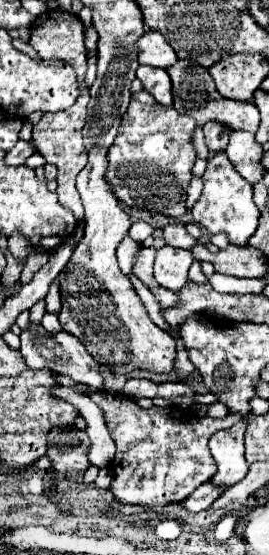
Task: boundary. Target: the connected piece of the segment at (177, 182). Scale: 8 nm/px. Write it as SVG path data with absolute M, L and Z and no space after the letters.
M147 91L133 93L117 137L107 153L109 169L105 179L113 195L129 207L141 207L169 217L185 215L187 187L195 163L195 149L191 145L195 127L189 115L157 103Z

